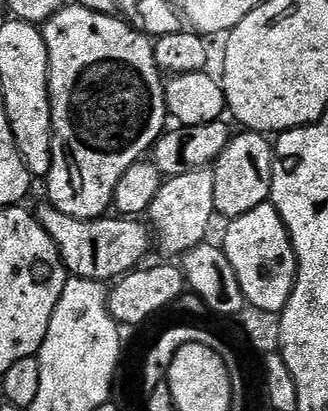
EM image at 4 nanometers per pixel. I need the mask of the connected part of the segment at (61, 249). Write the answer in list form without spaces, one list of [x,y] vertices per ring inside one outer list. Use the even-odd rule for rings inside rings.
[[[41,201],[34,207],[34,214],[42,229],[50,233],[50,241],[54,241],[69,276],[115,281],[121,275],[137,270],[145,262],[144,254],[148,251],[148,243],[150,247],[150,231],[139,218],[75,219],[66,217],[66,213],[62,213],[53,203],[47,201]]]

